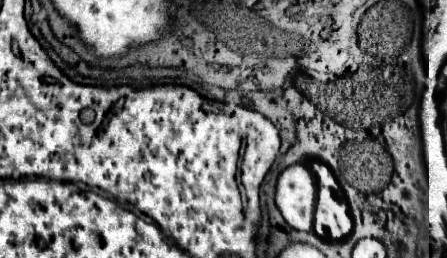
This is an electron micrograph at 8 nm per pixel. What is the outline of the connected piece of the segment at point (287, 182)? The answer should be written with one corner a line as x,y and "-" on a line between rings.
292,164
278,176
274,200
280,214
292,228
304,232
312,230
316,208
316,182
306,164

